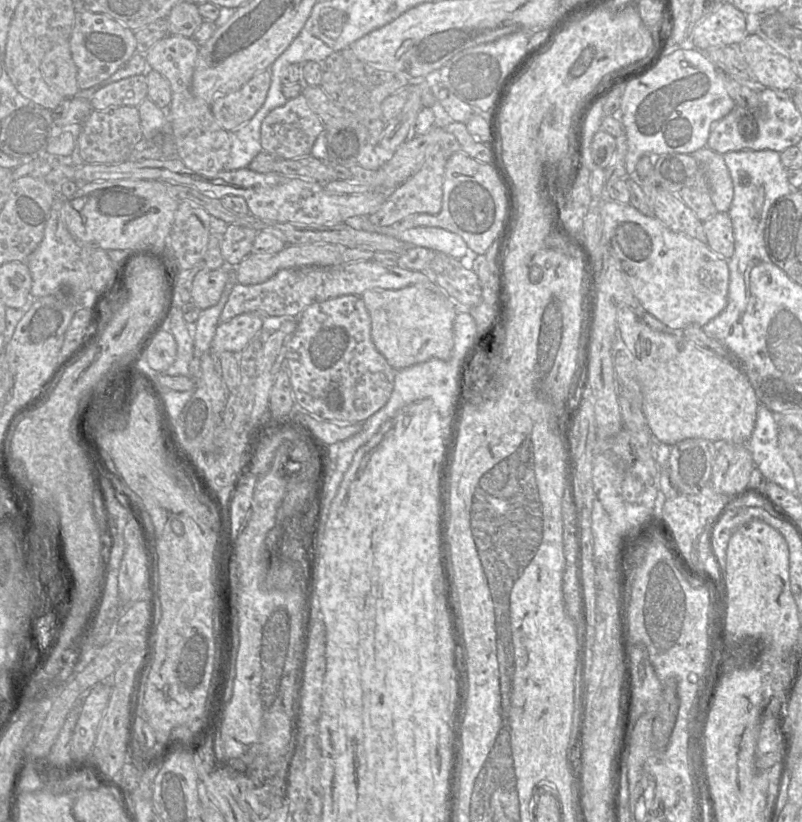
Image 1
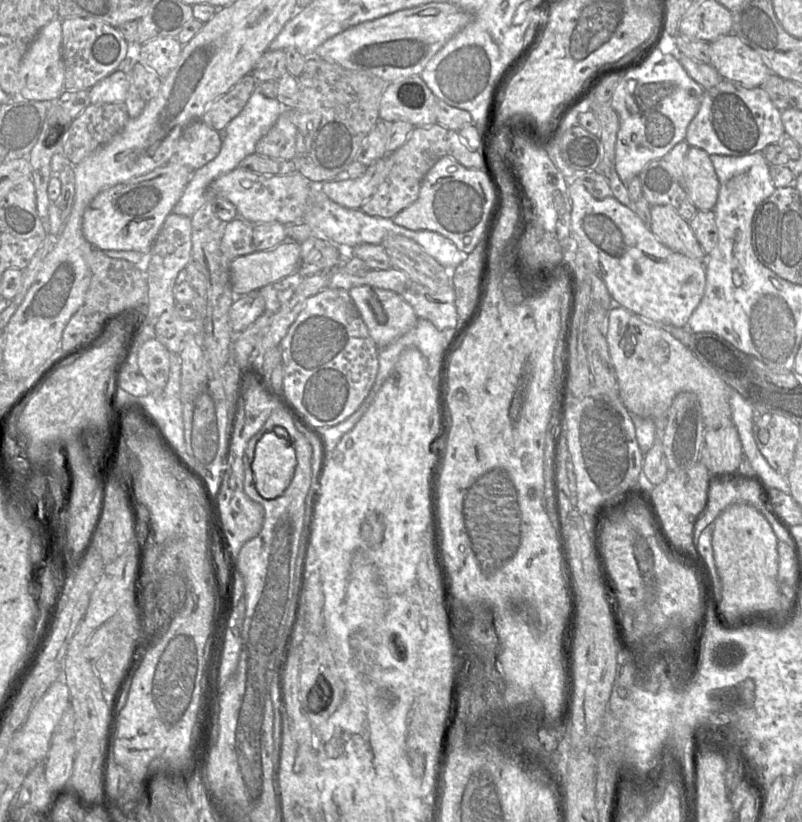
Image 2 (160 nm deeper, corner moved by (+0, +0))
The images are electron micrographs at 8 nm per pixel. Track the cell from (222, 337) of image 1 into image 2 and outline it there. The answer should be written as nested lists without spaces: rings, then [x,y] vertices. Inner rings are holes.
[[[259,290],[236,296],[229,318],[234,334],[239,334],[265,312],[265,300]]]

